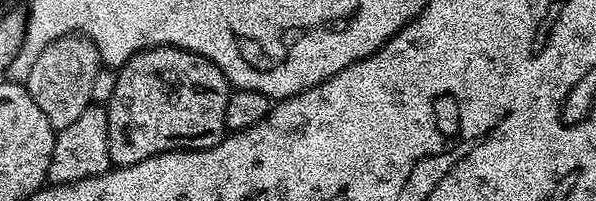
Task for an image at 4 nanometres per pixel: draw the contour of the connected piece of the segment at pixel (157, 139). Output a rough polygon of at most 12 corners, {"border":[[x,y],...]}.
{"border":[[154,46],[105,103],[112,167],[204,150],[232,85],[205,56]]}

